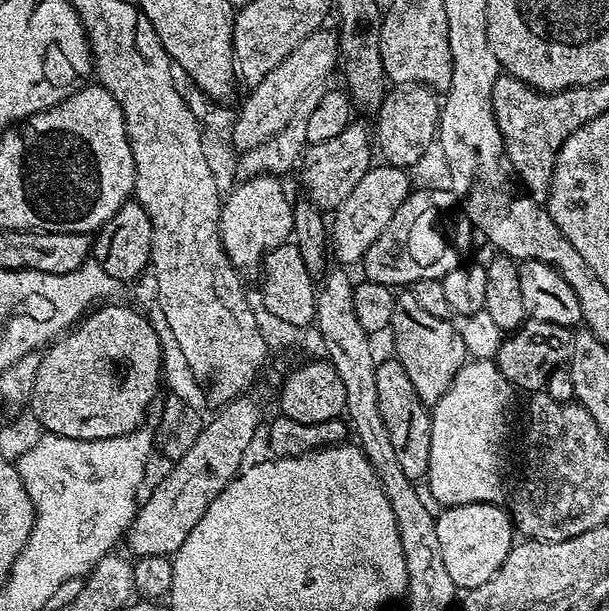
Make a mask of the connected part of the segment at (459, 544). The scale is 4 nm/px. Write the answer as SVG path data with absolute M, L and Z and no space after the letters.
M471 502L442 507L440 511L436 513L435 534L439 534L439 551L443 553L443 562L451 582L455 582L458 590L483 586L483 582L491 579L495 570L503 566L503 558L507 558L513 548L515 529L512 516L497 502Z

